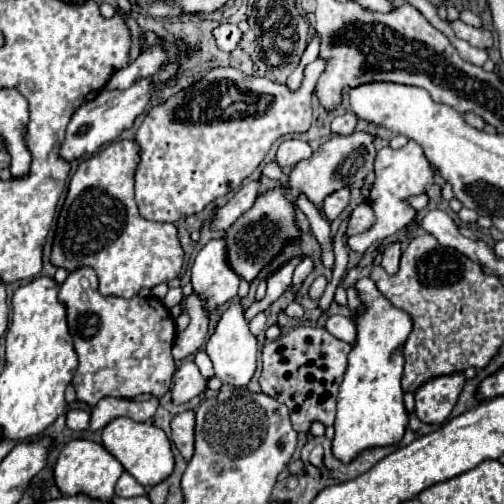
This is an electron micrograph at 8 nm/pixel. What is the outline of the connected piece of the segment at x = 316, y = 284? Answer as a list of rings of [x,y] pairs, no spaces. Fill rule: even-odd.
[[[316,278],[314,282],[312,282],[312,286],[310,286],[310,290],[308,290],[308,296],[310,296],[310,300],[314,300],[314,302],[318,302],[320,298],[322,298],[322,294],[324,294],[324,290],[326,290],[326,278]]]

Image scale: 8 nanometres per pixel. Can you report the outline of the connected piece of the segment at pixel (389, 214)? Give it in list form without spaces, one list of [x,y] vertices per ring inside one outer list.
[[[408,142],[400,150],[392,150],[388,146],[382,148],[376,154],[374,170],[376,170],[376,180],[374,180],[374,188],[370,190],[368,202],[370,202],[370,208],[374,210],[376,222],[366,232],[356,234],[356,236],[348,236],[348,242],[346,244],[354,252],[364,252],[370,244],[380,242],[380,240],[392,236],[396,230],[404,228],[414,218],[414,214],[416,214],[406,204],[406,198],[408,196],[416,196],[416,194],[424,194],[426,188],[434,182],[432,166],[430,166],[430,162],[426,162],[426,156],[422,154],[422,148],[416,142]]]

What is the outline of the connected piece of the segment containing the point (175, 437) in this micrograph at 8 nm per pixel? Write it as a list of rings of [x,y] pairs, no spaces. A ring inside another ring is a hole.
[[[182,412],[172,420],[172,442],[180,450],[182,458],[190,462],[194,454],[194,412]]]

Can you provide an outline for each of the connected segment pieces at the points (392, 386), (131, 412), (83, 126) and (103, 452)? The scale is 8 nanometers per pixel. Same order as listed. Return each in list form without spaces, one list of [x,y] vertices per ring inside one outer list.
[[[360,278],[356,282],[366,312],[352,318],[358,330],[358,340],[348,354],[348,370],[338,394],[338,412],[334,422],[332,454],[340,462],[352,462],[360,452],[376,446],[394,446],[402,440],[408,426],[408,412],[404,408],[404,392],[400,388],[402,380],[402,346],[410,336],[412,322],[404,310],[398,310],[378,294],[378,288],[370,278]]]
[[[140,394],[134,397],[134,400],[102,398],[102,402],[98,402],[90,412],[90,430],[96,432],[120,416],[128,416],[134,420],[134,418],[138,418],[138,414],[144,414],[144,412],[154,414],[154,406],[144,406],[144,402],[159,402],[159,398],[150,394]]]
[[[166,64],[154,78],[146,78],[146,82],[138,82],[138,86],[130,86],[130,90],[102,90],[92,102],[82,104],[70,118],[66,138],[60,146],[60,158],[66,162],[72,162],[76,158],[82,158],[86,154],[94,154],[102,144],[114,142],[124,130],[128,130],[134,124],[134,118],[144,112],[148,106],[150,94],[156,88],[156,82],[168,82],[172,74],[176,74],[178,64]]]
[[[72,440],[64,446],[54,466],[54,482],[64,496],[86,494],[94,500],[110,500],[114,496],[114,486],[122,476],[122,464],[102,446],[92,440]]]

